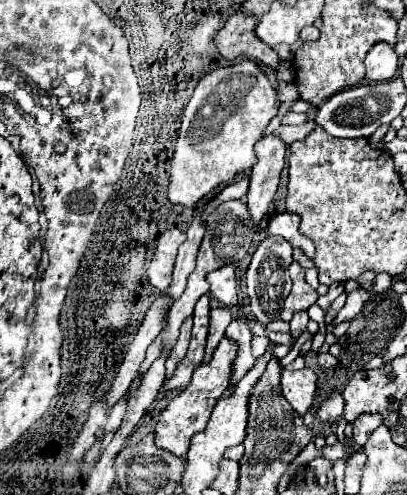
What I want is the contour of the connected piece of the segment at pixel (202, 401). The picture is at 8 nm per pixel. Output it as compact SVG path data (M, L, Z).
M224 336L224 340L215 349L212 360L198 366L192 374L190 384L160 412L156 424L156 442L160 444L160 448L170 450L178 456L186 454L186 448L190 446L190 438L194 436L194 432L206 428L214 404L218 402L218 396L222 396L222 392L230 386L230 376L236 356L238 356L238 344Z

